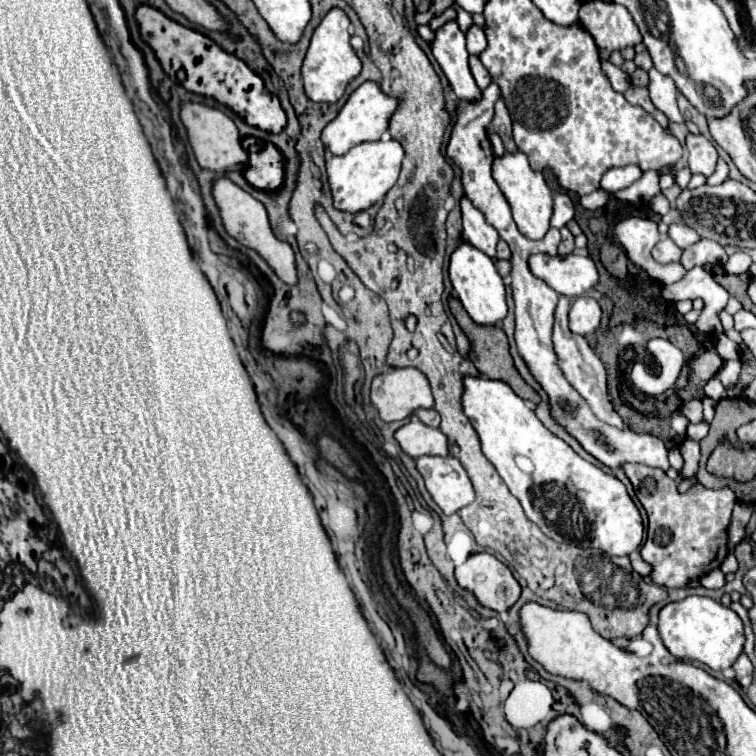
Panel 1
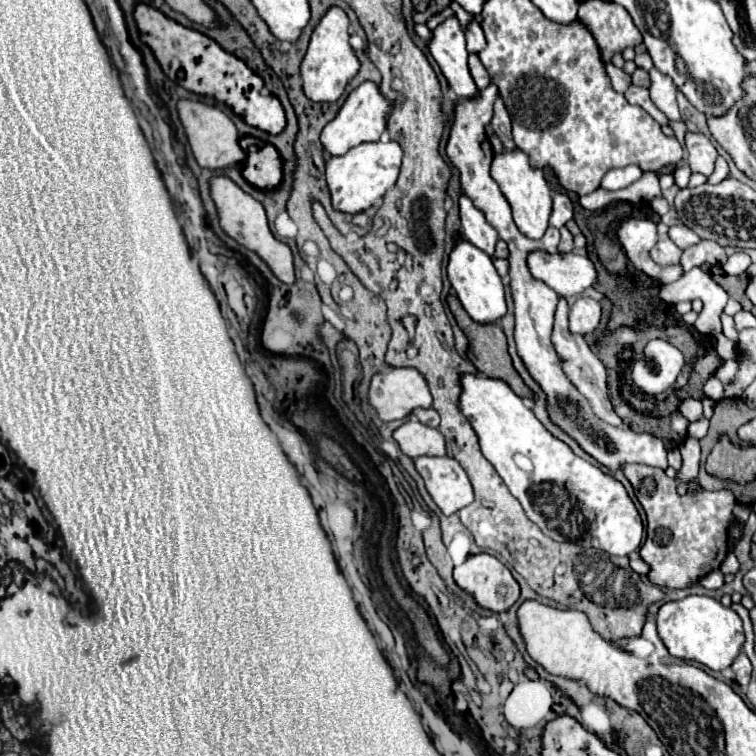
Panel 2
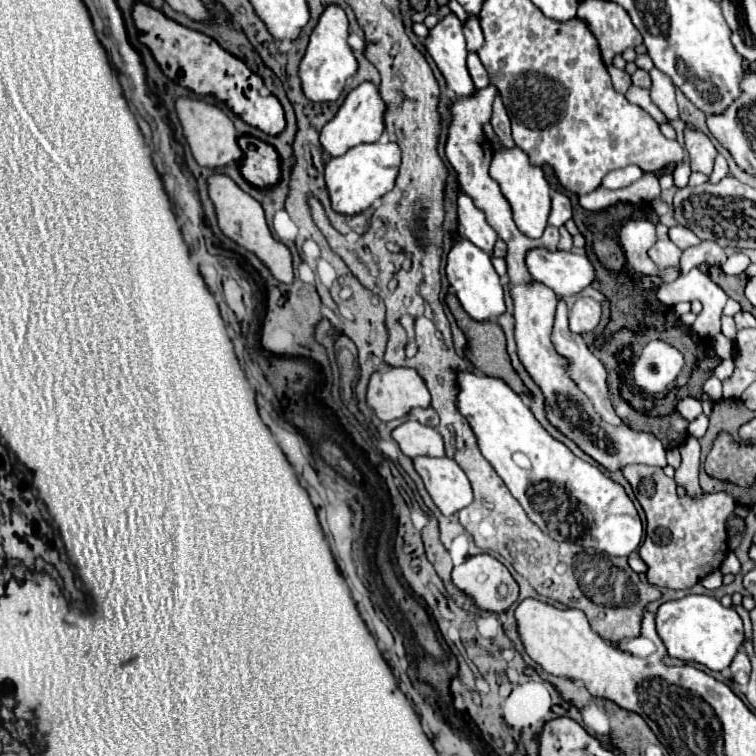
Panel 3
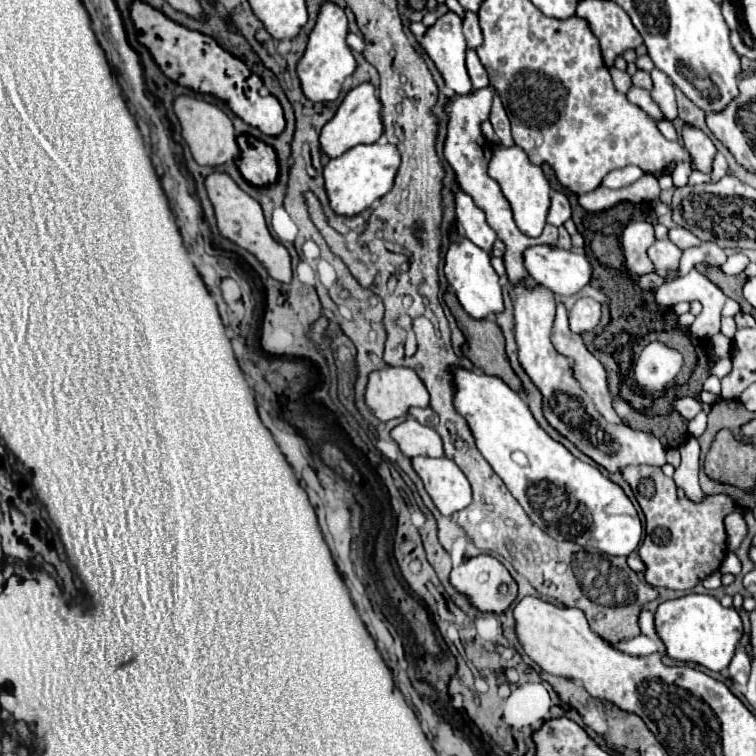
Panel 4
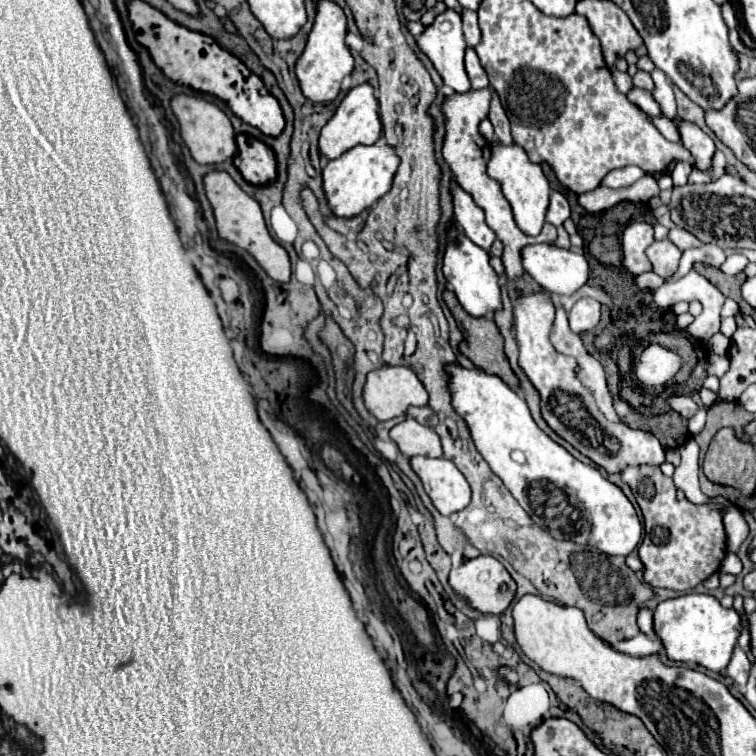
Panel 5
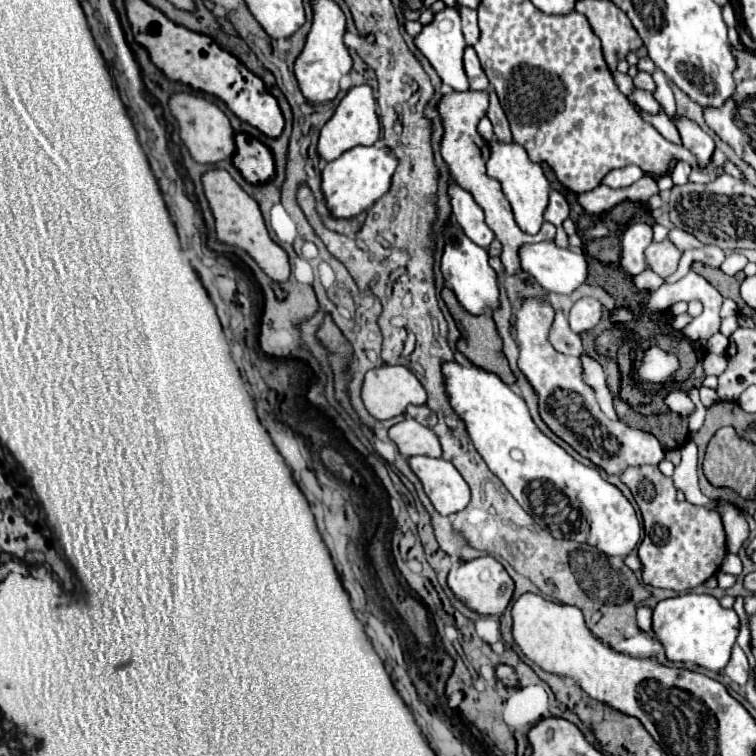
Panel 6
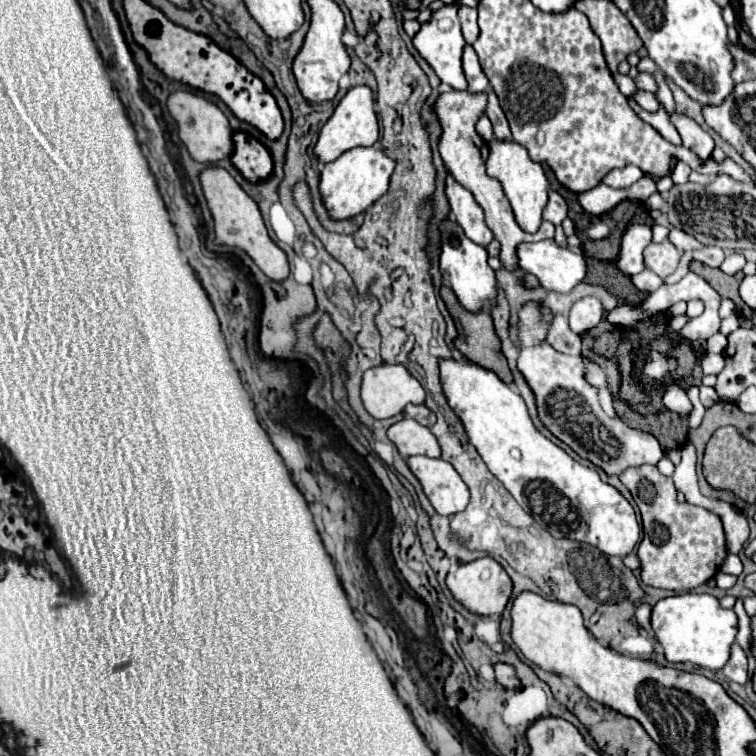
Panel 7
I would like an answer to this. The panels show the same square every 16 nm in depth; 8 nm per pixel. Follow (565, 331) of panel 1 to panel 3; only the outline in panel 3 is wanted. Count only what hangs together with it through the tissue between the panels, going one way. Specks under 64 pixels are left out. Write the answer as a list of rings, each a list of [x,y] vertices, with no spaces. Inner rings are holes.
[[[564,300],[558,302],[558,308],[556,308],[556,320],[554,320],[554,330],[552,330],[552,344],[556,348],[556,352],[568,360],[568,376],[576,382],[576,386],[590,398],[596,414],[606,420],[608,424],[614,424],[614,426],[622,426],[622,420],[620,416],[614,412],[612,408],[612,402],[610,402],[610,392],[608,392],[608,386],[606,386],[606,368],[602,366],[602,362],[590,352],[590,348],[586,346],[584,338],[580,334],[574,334],[570,332],[568,328],[568,306]]]

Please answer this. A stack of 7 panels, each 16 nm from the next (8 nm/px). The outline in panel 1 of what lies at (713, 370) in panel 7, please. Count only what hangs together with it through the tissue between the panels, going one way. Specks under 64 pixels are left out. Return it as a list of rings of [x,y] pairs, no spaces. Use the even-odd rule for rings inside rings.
[[[728,360],[724,364],[724,368],[718,372],[718,380],[726,386],[726,388],[734,388],[740,384],[740,374],[742,374],[742,364]]]

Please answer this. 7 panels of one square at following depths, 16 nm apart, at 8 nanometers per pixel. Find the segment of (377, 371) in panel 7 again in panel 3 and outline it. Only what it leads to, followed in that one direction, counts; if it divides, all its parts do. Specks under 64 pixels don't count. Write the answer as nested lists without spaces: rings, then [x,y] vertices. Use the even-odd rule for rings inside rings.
[[[386,368],[372,374],[368,384],[368,406],[382,422],[408,416],[412,408],[430,408],[430,392],[414,368]]]

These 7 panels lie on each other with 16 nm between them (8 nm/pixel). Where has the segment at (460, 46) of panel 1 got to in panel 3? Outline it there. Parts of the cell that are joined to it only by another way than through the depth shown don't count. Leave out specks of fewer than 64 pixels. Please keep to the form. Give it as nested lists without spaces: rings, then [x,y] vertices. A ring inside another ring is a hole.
[[[450,14],[436,28],[430,30],[430,36],[424,40],[426,50],[438,64],[440,72],[444,74],[448,88],[452,88],[458,96],[474,96],[476,88],[468,74],[466,66],[466,40],[462,32],[460,20]]]

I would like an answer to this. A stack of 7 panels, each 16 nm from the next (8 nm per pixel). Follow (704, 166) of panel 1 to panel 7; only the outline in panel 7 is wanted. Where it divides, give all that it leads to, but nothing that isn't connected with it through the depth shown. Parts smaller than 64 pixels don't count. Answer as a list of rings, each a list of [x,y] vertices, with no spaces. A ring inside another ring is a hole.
[[[678,112],[672,114],[670,120],[682,136],[682,144],[690,148],[700,158],[700,162],[706,162],[714,150],[714,140],[710,138],[710,134],[704,132],[694,120],[688,120],[688,116],[680,116]]]

